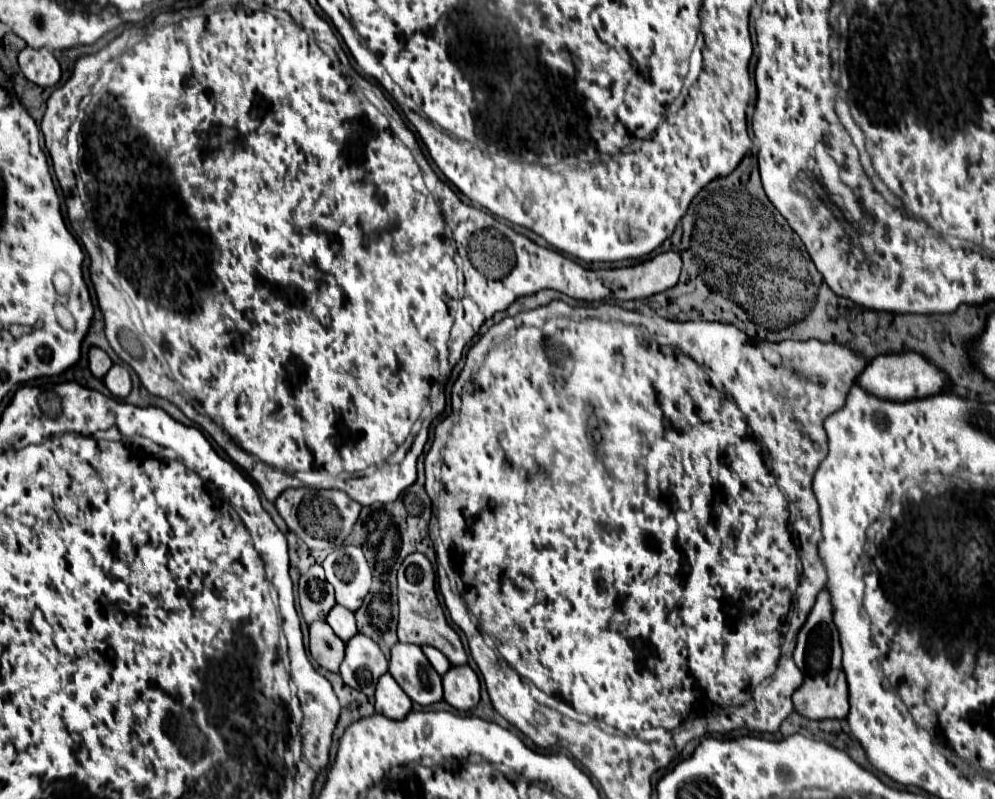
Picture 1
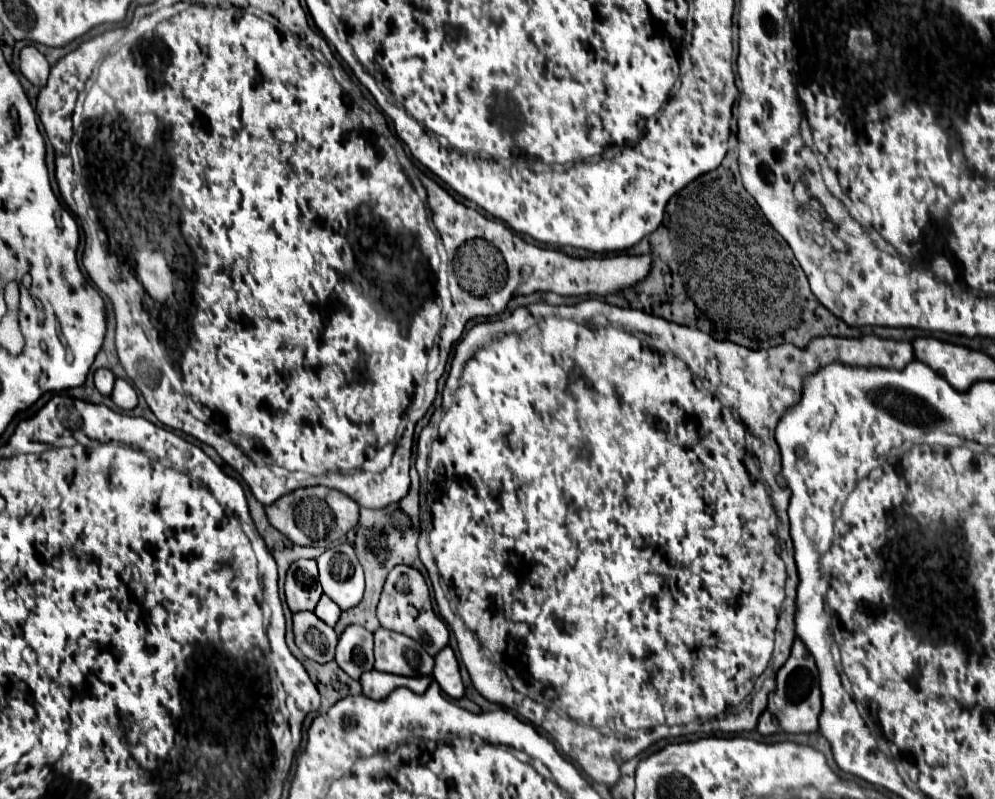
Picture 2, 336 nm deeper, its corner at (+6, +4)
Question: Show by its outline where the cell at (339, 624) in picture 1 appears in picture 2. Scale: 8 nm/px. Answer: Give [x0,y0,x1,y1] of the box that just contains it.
[314,594,342,626]

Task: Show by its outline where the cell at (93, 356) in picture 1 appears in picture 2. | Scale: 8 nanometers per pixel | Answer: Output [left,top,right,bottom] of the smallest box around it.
[94,368,116,396]

